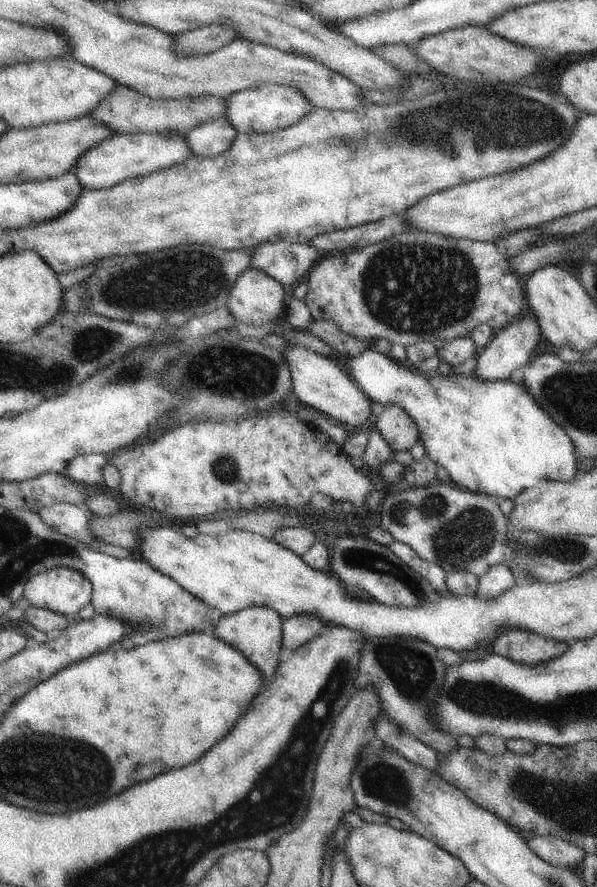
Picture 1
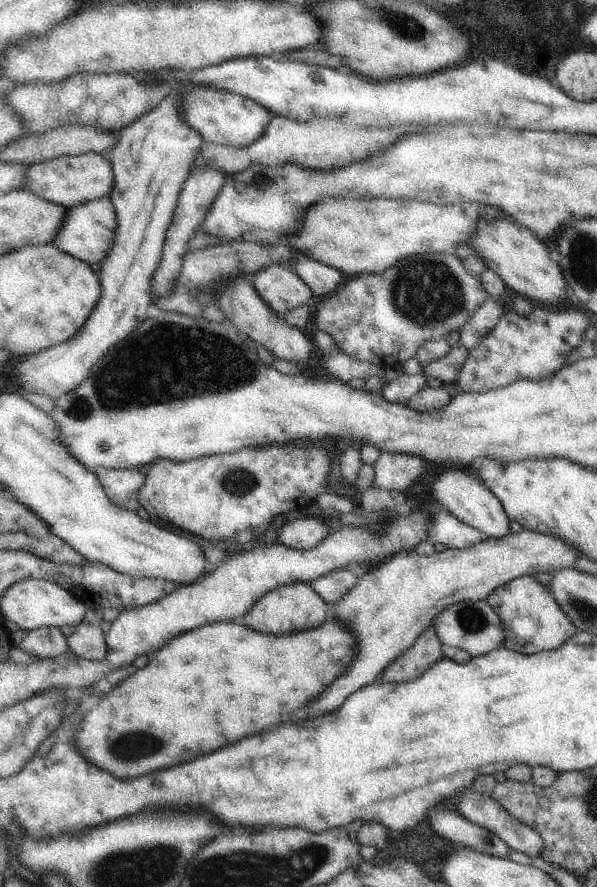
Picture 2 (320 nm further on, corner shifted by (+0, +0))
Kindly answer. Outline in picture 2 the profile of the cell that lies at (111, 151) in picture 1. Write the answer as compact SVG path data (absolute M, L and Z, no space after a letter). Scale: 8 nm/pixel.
M87 152L79 155L64 155L50 158L41 163L31 164L25 172L21 189L39 196L51 203L67 208L77 207L85 202L109 196L113 189L115 174L111 165L111 155Z

